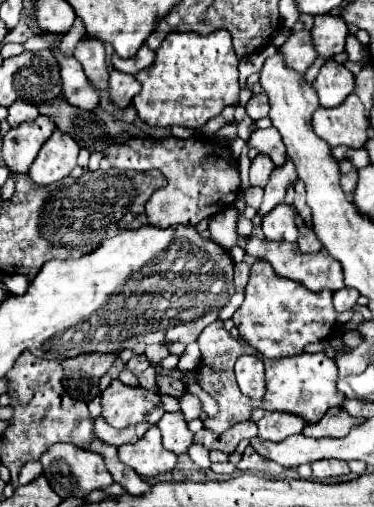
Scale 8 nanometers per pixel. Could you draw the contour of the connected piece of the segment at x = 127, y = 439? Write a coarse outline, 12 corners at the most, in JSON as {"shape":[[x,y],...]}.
{"shape":[[103,417],[95,419],[95,435],[115,447],[139,439],[133,425],[115,429]]}

